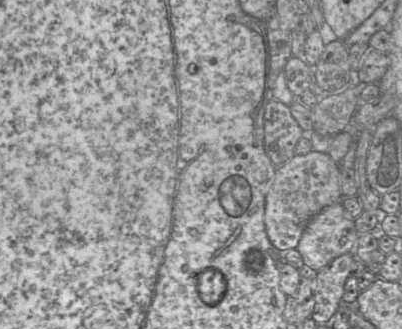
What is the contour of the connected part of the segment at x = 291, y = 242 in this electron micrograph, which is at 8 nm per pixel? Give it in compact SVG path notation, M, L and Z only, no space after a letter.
M311 150L304 155L295 154L285 164L276 167L274 179L266 196L265 229L269 241L279 251L295 249L309 221L323 208L341 202L342 199L339 163L324 152Z

